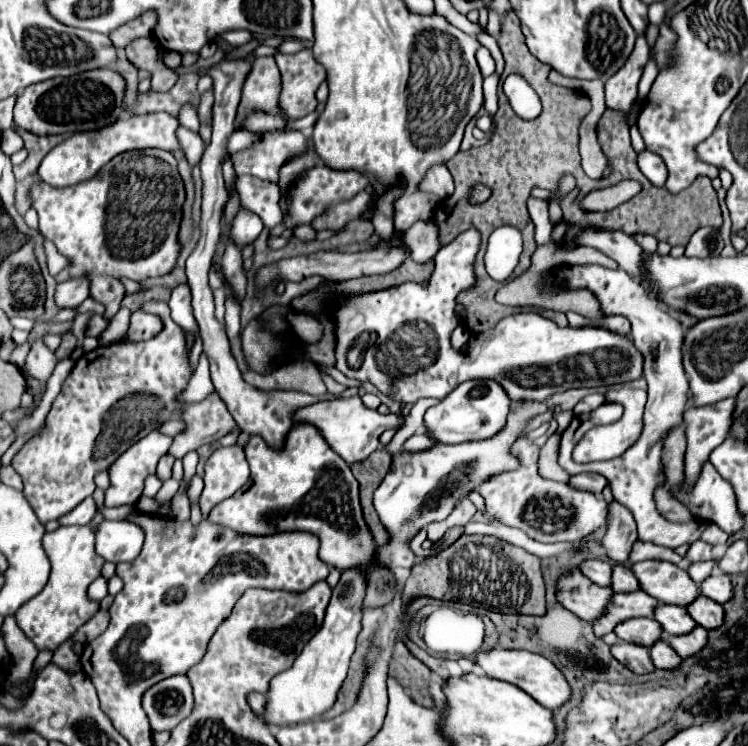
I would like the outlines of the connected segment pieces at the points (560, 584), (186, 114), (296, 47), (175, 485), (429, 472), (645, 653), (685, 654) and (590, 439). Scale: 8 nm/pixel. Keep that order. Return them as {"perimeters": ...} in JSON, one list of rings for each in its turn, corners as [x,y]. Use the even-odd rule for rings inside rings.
{"perimeters":[[[[575,568],[563,572],[555,586],[557,602],[587,622],[593,622],[603,612],[603,606],[609,604],[611,594],[611,588],[593,584]]],[[[187,104],[187,106],[183,106],[181,108],[181,114],[179,114],[179,122],[181,122],[181,126],[185,126],[185,128],[189,128],[189,130],[199,130],[199,118],[197,118],[197,110],[191,106],[191,104]]],[[[285,39],[277,49],[283,54],[294,54],[305,49],[305,47],[303,42],[298,39]]],[[[173,478],[163,482],[159,492],[155,495],[155,499],[161,502],[168,502],[173,498],[179,489],[180,483]]],[[[521,400],[517,404],[511,404],[505,426],[491,438],[471,440],[455,446],[441,444],[421,452],[401,450],[393,454],[391,470],[373,494],[373,506],[389,536],[389,542],[375,550],[375,564],[383,564],[385,568],[389,568],[395,582],[404,586],[411,573],[408,568],[413,566],[413,550],[409,548],[409,542],[415,538],[415,534],[427,528],[431,522],[445,520],[469,492],[479,490],[481,482],[501,472],[517,470],[521,462],[511,452],[511,446],[527,428],[527,424],[545,410],[545,402]]],[[[619,642],[619,644],[611,646],[611,654],[619,662],[623,662],[627,668],[631,668],[635,674],[647,674],[647,672],[655,670],[655,666],[651,664],[651,658],[649,658],[649,650],[645,646]]],[[[695,626],[689,634],[683,634],[683,636],[667,636],[667,642],[671,644],[671,648],[681,658],[689,658],[689,656],[697,654],[699,648],[703,648],[703,644],[707,644],[707,630],[703,626]]],[[[621,388],[621,390],[609,390],[605,394],[605,402],[619,402],[625,408],[625,414],[621,420],[609,424],[609,426],[599,426],[593,428],[583,436],[583,440],[575,446],[575,462],[595,462],[595,460],[611,460],[621,456],[627,448],[631,448],[641,432],[643,432],[643,404],[645,404],[645,390],[633,390],[633,388]]]]}

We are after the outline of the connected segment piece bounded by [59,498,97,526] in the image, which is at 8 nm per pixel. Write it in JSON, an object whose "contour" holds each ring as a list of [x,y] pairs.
{"contour":[[[87,498],[77,508],[73,508],[73,512],[69,512],[65,518],[59,518],[59,524],[63,524],[63,526],[71,526],[71,524],[85,526],[93,520],[95,512],[97,512],[97,506],[95,506],[93,498]]]}

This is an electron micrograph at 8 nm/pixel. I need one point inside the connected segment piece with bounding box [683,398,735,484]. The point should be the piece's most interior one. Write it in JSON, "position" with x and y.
{"position":[706,427]}

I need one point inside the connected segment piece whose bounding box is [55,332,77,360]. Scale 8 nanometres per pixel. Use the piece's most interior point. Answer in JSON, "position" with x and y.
{"position":[68,344]}

